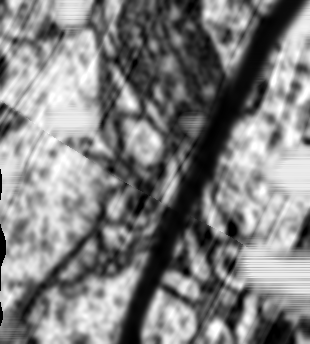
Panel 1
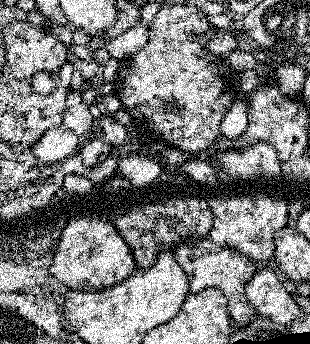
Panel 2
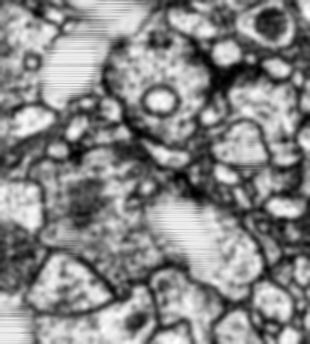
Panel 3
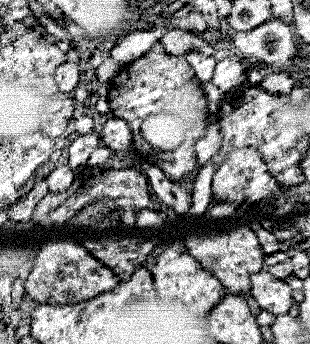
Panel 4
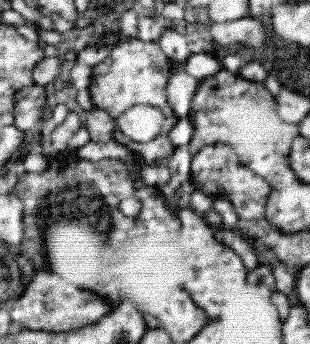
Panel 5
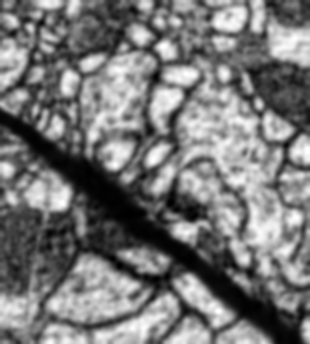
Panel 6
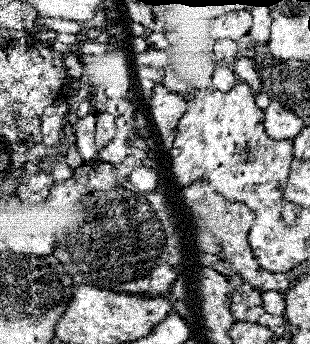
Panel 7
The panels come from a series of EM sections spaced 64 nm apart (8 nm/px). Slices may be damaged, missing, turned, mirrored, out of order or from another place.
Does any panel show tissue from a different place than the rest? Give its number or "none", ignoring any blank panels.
1

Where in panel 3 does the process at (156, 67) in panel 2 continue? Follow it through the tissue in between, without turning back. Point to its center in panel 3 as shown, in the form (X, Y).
(156, 56)

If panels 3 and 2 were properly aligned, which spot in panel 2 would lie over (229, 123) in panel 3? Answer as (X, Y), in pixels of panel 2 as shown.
(243, 137)

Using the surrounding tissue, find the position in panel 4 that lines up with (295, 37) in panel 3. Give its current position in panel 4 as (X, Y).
(300, 59)

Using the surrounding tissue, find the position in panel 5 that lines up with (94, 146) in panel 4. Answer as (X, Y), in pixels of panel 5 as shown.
(75, 139)

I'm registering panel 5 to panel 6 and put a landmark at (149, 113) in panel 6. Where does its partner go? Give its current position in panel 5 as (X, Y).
(161, 96)

